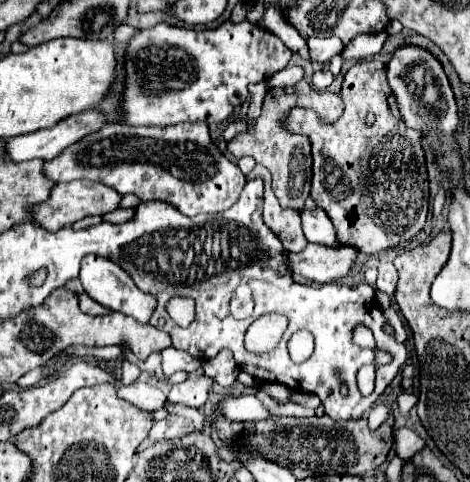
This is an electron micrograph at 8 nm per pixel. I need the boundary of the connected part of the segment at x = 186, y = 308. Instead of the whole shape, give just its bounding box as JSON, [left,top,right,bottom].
[165,297,195,327]

